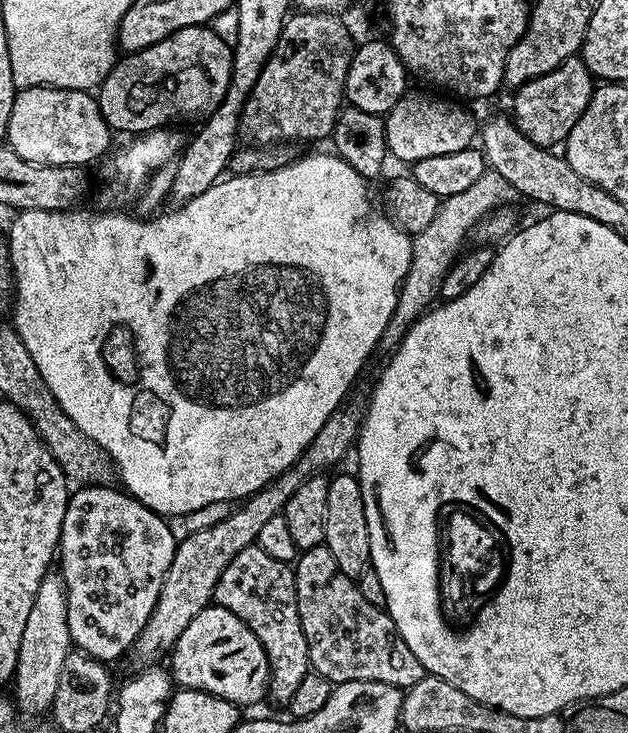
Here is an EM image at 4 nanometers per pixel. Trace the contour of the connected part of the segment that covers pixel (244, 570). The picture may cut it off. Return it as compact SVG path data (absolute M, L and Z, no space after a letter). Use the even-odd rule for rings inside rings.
M255 546L243 548L230 566L222 570L214 600L254 630L268 659L268 696L284 706L291 705L302 678L306 678L310 671L306 634L302 634L302 622L298 618L295 571L278 562L278 558L270 558L266 550Z

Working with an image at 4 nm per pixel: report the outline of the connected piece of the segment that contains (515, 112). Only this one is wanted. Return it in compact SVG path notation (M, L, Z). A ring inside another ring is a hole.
M583 59L564 60L554 70L541 76L532 76L516 92L512 100L510 116L516 128L538 147L551 149L563 145L568 132L574 130L574 122L586 110L594 91L594 77L584 65Z

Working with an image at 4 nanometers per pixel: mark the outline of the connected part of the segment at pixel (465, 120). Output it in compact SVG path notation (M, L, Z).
M410 90L385 115L384 129L391 157L413 164L422 158L457 153L473 147L478 134L478 122L454 102Z

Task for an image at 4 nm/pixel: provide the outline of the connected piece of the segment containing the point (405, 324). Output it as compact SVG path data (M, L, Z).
M486 170L474 186L469 186L467 190L462 190L462 194L443 197L439 201L434 218L424 228L419 229L412 236L412 261L408 267L408 273L400 282L400 290L396 293L396 309L386 326L382 330L380 344L395 346L400 339L408 332L409 326L429 311L430 305L437 299L440 291L440 284L444 280L444 275L448 272L448 267L456 261L456 257L461 253L464 238L473 233L476 225L484 217L489 216L498 208L506 208L515 205L518 195L514 187L506 182L502 175Z

